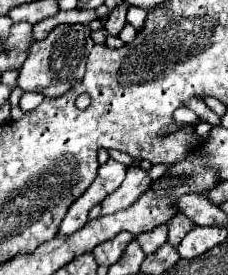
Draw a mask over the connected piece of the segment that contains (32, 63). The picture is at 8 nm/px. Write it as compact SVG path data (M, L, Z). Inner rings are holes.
M58 25L46 39L36 41L30 47L28 59L20 67L18 75L18 87L22 91L36 91L44 97L60 97L68 93L72 87L76 87L86 69L88 53L92 51L94 41L90 39L90 27L86 25Z

